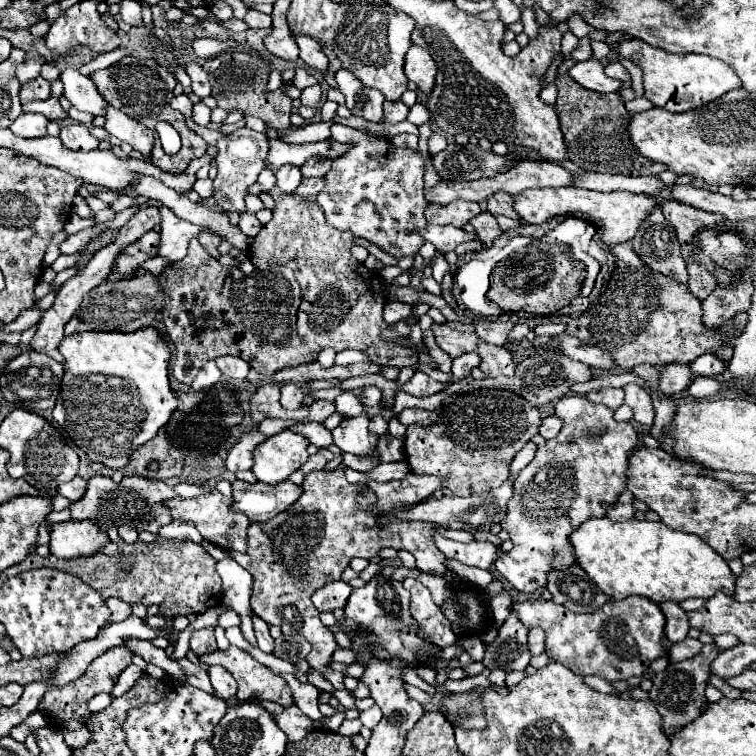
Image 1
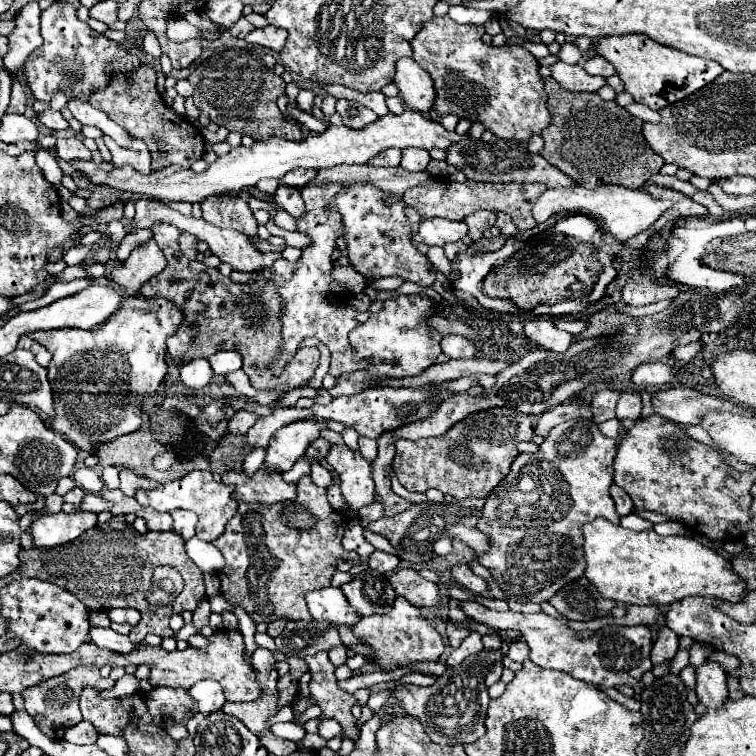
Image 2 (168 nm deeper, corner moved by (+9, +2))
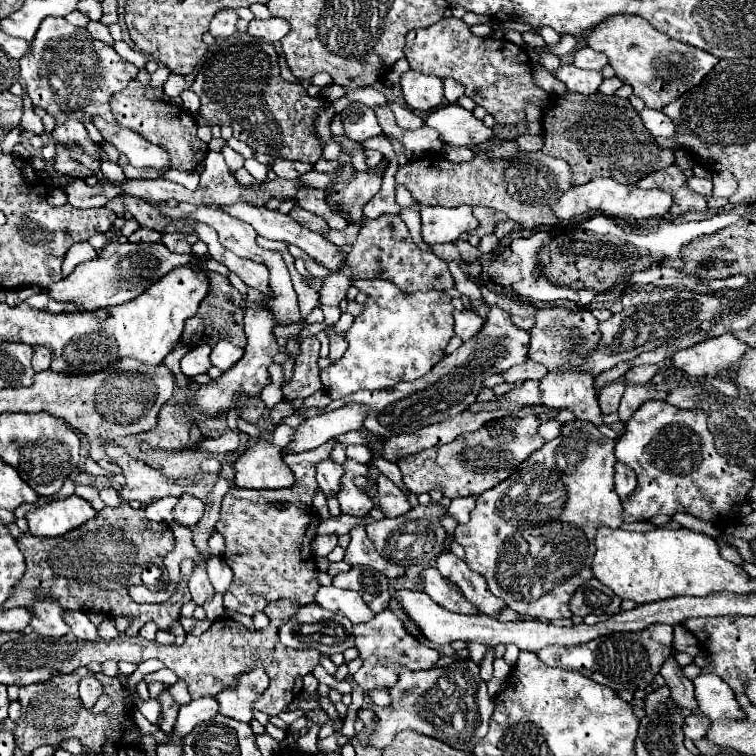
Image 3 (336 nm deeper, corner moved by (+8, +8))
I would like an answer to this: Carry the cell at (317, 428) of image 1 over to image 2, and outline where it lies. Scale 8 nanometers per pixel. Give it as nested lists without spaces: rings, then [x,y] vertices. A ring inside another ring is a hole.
[[[316,439],[316,443],[312,443],[312,447],[308,447],[308,457],[314,459],[314,461],[322,461],[330,451],[330,443],[326,439]]]

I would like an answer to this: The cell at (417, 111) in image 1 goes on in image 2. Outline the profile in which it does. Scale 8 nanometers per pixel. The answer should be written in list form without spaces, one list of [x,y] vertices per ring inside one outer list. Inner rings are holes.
[[[406,109],[402,115],[384,115],[376,123],[368,125],[364,131],[352,131],[344,125],[328,127],[326,133],[322,135],[310,135],[302,141],[284,141],[280,137],[270,137],[268,141],[254,141],[250,149],[246,147],[236,147],[228,155],[218,157],[204,173],[194,173],[192,169],[182,169],[182,167],[166,167],[164,171],[154,171],[152,175],[140,175],[132,171],[132,167],[114,167],[110,173],[104,173],[102,167],[98,167],[94,161],[88,165],[78,165],[70,163],[78,171],[86,173],[92,183],[108,183],[110,187],[116,187],[120,191],[132,193],[132,195],[142,195],[142,197],[152,197],[152,199],[170,199],[170,201],[202,201],[210,195],[222,195],[224,191],[240,191],[244,187],[254,187],[256,181],[274,177],[282,179],[288,171],[296,167],[306,167],[306,169],[324,169],[324,167],[334,167],[334,165],[354,165],[354,163],[368,163],[374,155],[388,147],[422,147],[422,149],[448,149],[452,143],[458,143],[466,139],[466,135],[460,135],[456,131],[444,129],[440,123],[426,119],[422,113]]]

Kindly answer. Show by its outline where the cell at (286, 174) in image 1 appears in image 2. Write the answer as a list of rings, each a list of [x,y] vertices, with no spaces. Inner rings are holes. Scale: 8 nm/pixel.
[[[280,185],[276,189],[276,205],[282,207],[284,211],[288,211],[294,219],[302,217],[304,211],[306,211],[300,193],[294,187],[288,187],[288,185]]]

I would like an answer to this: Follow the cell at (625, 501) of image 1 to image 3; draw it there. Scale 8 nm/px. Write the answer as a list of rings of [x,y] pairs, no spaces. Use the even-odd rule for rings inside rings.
[[[615,463],[615,491],[617,495],[623,499],[629,493],[633,493],[633,489],[637,487],[637,477],[633,473],[633,469],[629,469],[623,463]]]

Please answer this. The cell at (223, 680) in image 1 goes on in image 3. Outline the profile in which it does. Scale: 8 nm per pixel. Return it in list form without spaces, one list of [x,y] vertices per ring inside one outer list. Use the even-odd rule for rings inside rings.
[[[215,695],[213,697],[199,697],[199,699],[193,699],[191,703],[187,703],[185,707],[179,709],[179,715],[177,715],[177,723],[175,723],[175,733],[185,737],[187,733],[193,731],[195,725],[215,717],[219,711],[219,705],[217,705],[217,699]]]

